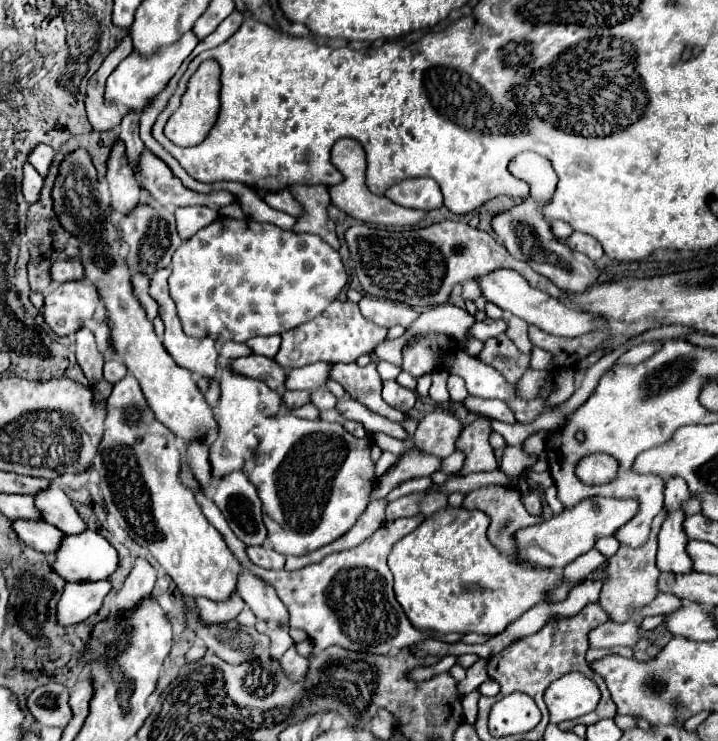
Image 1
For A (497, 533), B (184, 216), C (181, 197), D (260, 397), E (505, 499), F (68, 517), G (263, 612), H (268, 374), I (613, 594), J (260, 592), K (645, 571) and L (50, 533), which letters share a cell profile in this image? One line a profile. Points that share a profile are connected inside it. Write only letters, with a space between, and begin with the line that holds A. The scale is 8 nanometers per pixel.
A E
B
C
D
F
G J
H
I K
L

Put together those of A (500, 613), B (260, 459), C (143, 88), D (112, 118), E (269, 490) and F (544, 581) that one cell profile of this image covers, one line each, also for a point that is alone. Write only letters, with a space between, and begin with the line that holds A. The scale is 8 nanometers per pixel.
A F
B E
C
D

